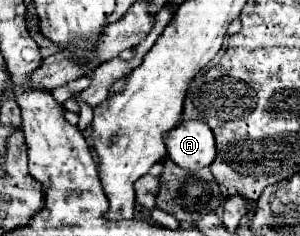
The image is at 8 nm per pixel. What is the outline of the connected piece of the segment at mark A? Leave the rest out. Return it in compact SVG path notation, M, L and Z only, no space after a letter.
M200 120L180 122L166 134L168 158L188 172L196 172L212 164L216 156L216 142L212 130Z

